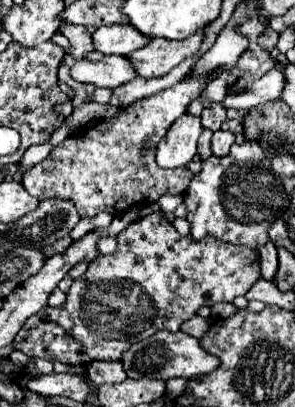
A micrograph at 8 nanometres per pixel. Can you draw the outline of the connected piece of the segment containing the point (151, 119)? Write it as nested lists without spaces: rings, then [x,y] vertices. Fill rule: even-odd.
[[[188,74],[172,88],[132,102],[114,118],[90,122],[90,126],[68,136],[52,148],[46,160],[28,170],[22,176],[24,188],[38,200],[60,198],[74,202],[80,218],[92,218],[98,212],[118,216],[132,206],[156,202],[164,194],[184,194],[194,174],[186,166],[162,170],[154,160],[156,142],[166,136],[174,120],[186,114],[188,104],[204,92],[210,80],[212,76],[206,74]]]

